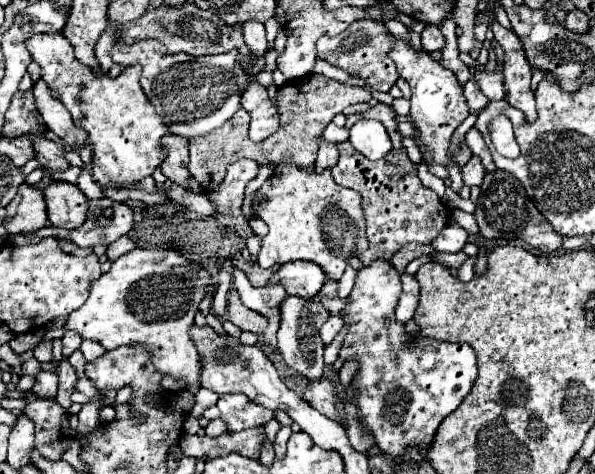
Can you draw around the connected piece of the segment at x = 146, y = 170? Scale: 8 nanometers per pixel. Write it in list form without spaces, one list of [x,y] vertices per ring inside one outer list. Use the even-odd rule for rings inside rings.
[[[33,34],[27,38],[27,50],[41,66],[41,78],[49,88],[59,92],[59,100],[71,112],[75,124],[89,134],[89,144],[93,148],[93,178],[107,188],[133,184],[151,176],[165,158],[159,140],[167,132],[167,126],[163,126],[159,114],[141,90],[139,66],[123,68],[117,78],[105,74],[97,76],[75,58],[73,46],[63,34]]]

